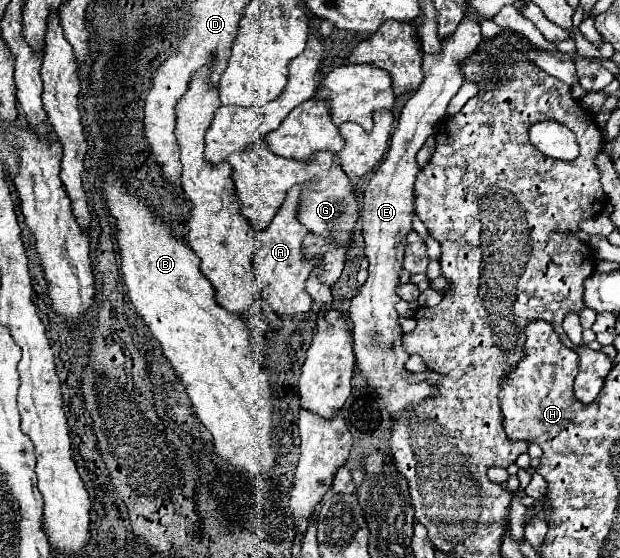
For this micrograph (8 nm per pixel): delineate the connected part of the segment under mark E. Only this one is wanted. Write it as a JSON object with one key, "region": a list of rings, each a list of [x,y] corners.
{"region":[[[460,21],[458,29],[440,41],[438,53],[426,53],[422,71],[424,81],[414,91],[414,95],[404,105],[398,127],[390,139],[390,149],[386,159],[376,169],[374,177],[370,179],[366,191],[364,191],[364,203],[360,209],[360,221],[362,221],[362,237],[364,237],[364,253],[370,261],[368,267],[368,279],[358,289],[358,293],[350,301],[350,321],[354,323],[352,337],[354,337],[354,357],[356,357],[356,371],[368,381],[368,389],[376,391],[388,411],[390,417],[394,413],[404,413],[410,407],[418,405],[420,401],[434,397],[438,387],[434,383],[418,381],[410,383],[410,371],[404,367],[404,363],[410,359],[410,355],[402,347],[402,329],[400,329],[400,317],[396,313],[396,303],[400,301],[396,289],[400,283],[400,271],[404,261],[404,249],[408,245],[406,236],[412,229],[414,219],[414,181],[418,173],[416,153],[424,145],[424,141],[436,133],[438,123],[446,115],[446,107],[452,101],[452,97],[458,93],[462,85],[462,73],[460,73],[460,61],[470,57],[482,41],[480,25],[476,21]]]}

